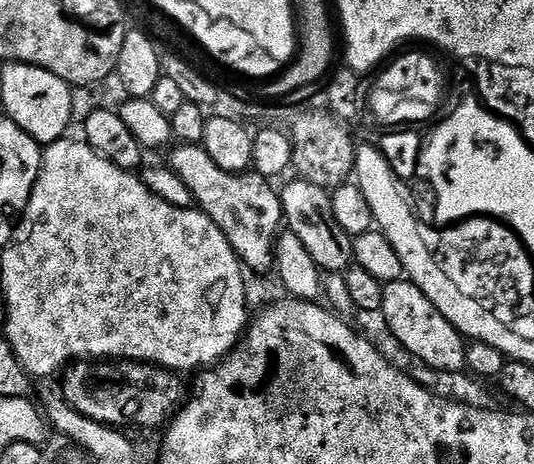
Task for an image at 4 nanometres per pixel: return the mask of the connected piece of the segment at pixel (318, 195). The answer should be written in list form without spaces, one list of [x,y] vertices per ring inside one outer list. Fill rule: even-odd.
[[[294,178],[279,192],[279,201],[283,203],[283,219],[286,227],[301,240],[317,268],[327,274],[342,274],[351,267],[351,241],[353,236],[339,224],[334,216],[332,199],[324,189],[313,182]]]

